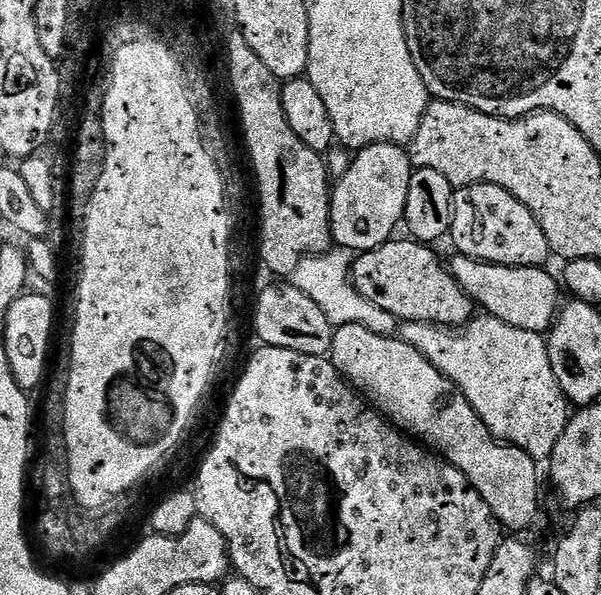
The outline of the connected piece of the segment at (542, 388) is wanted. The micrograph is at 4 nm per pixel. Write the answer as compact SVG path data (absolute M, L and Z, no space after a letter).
M480 315L459 331L435 323L406 321L401 326L400 337L410 343L410 347L422 351L422 355L426 355L426 359L430 359L430 363L434 363L434 367L438 367L438 371L446 375L446 379L456 384L497 441L526 451L526 455L530 455L538 463L547 462L554 451L554 443L562 439L562 431L566 431L568 426L570 402L562 387L558 387L558 379L554 379L548 343L541 334L510 327L510 323L502 323L497 317Z

